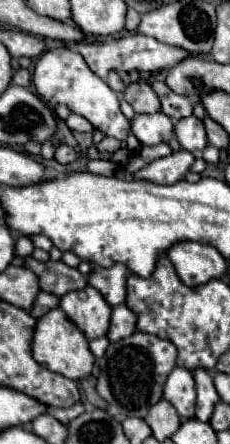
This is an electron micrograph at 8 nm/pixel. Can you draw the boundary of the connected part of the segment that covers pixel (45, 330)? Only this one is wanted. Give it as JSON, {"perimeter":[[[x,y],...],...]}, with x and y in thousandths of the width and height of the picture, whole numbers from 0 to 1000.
{"perimeter":[[[230,694],[222,703],[204,703],[204,712],[178,712],[161,721],[152,734],[152,752],[143,752],[143,806],[196,824],[222,838],[274,842],[309,856],[352,856],[370,847],[396,842],[413,802],[387,788],[387,770],[361,757],[361,748],[291,716],[291,707],[265,694]]]}

